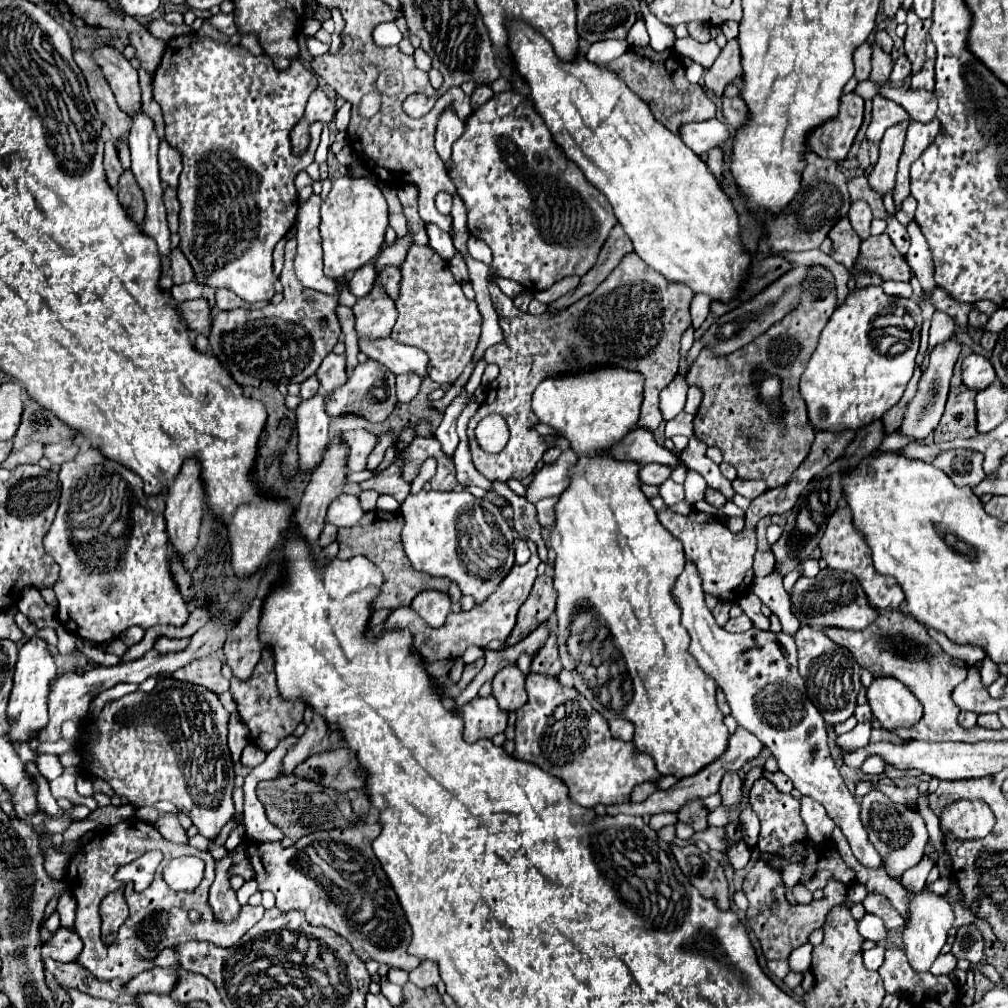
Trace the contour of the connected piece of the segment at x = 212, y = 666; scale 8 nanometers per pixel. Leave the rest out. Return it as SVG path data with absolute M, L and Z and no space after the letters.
M205 657L205 659L197 659L193 663L189 663L189 667L183 667L179 671L173 673L173 677L181 679L181 681L189 681L193 685L201 685L207 687L213 693L223 693L229 689L229 681L225 681L221 677L221 659L217 657Z

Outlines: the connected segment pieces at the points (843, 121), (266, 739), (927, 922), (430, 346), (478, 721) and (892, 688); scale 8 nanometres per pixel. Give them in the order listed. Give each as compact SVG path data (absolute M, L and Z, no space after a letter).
M857 93L841 97L839 115L809 135L809 147L819 157L843 161L863 121L863 99Z
M269 647L263 649L261 661L257 663L253 675L247 681L231 681L231 695L237 703L237 711L243 719L243 723L249 727L251 731L251 739L257 747L265 747L265 751L273 751L281 739L285 739L287 735L291 735L295 731L295 727L303 721L303 713L305 713L305 701L297 699L293 701L285 701L279 695L277 689L277 677L275 677L275 669L273 669L273 651Z
M925 889L919 893L907 893L907 895L911 897L911 919L905 925L905 933L903 933L905 953L907 953L907 959L913 967L913 971L921 973L921 971L929 971L929 967L937 959L941 947L945 945L947 931L953 925L953 909L945 901L945 897L925 891Z
M419 245L409 249L401 273L401 295L395 301L399 317L391 337L405 345L415 345L429 355L429 377L435 383L455 383L465 365L473 359L479 343L481 313L477 303L463 295L463 289L453 279L449 265L433 249Z
M477 697L473 703L467 703L463 709L463 739L475 743L479 739L491 739L497 733L503 733L507 727L507 713L497 707L493 697Z
M875 679L867 689L867 701L873 709L873 717L887 731L915 727L923 717L923 707L917 697L909 695L897 679Z

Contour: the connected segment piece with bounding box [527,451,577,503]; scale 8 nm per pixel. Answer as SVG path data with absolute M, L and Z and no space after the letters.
M565 451L565 453L561 453L561 457L555 463L543 465L543 469L539 469L535 473L533 483L527 485L527 501L537 503L543 497L561 495L571 483L569 471L575 467L573 465L575 461L577 461L577 453Z

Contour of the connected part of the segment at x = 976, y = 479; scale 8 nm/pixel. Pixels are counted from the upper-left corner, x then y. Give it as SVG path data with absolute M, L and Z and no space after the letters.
M947 451L939 455L933 465L947 473L957 487L975 487L985 479L983 455L979 451Z

